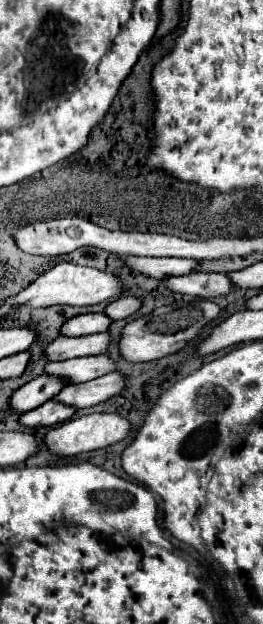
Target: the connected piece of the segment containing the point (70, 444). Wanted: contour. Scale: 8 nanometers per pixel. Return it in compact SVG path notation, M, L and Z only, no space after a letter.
M88 414L62 422L46 434L46 444L60 456L74 456L122 442L132 424L120 414Z

